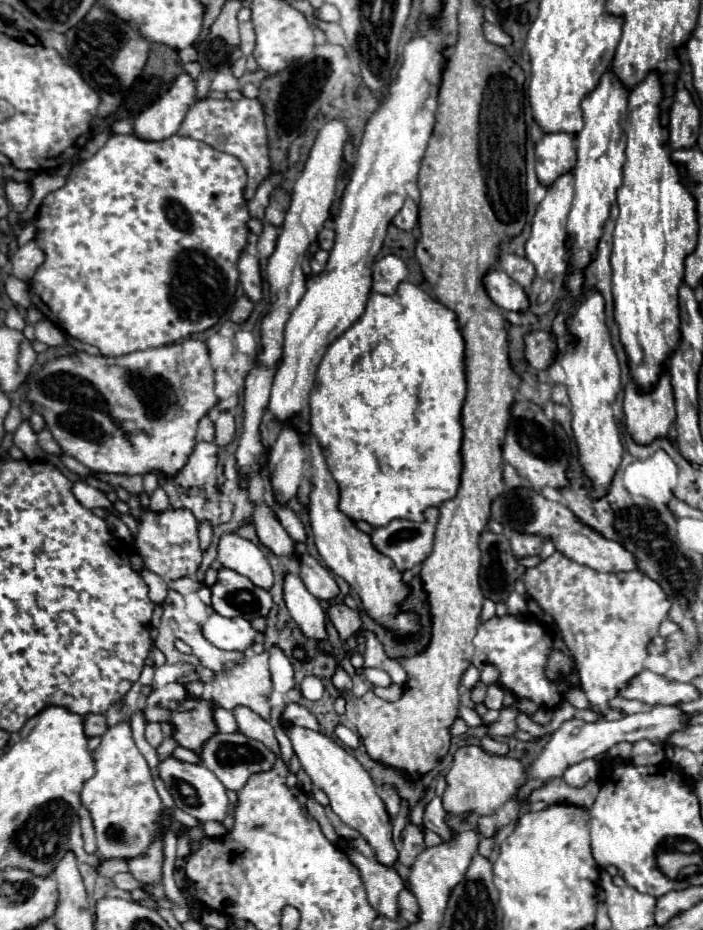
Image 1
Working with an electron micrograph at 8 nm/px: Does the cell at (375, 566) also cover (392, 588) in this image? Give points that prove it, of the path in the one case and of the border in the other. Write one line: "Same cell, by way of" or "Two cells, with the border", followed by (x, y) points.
Same cell, by way of (392, 587)

